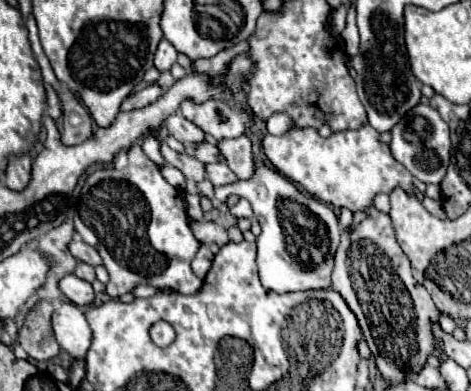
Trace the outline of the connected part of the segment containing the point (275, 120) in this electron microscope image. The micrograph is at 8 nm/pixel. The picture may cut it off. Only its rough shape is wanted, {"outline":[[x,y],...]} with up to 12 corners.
{"outline":[[274,113],[266,121],[270,135],[282,135],[294,127],[286,113]]}

